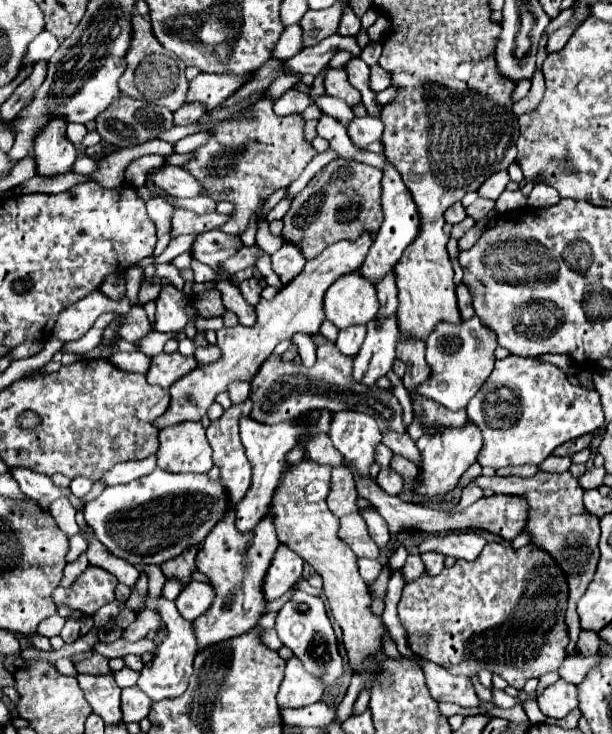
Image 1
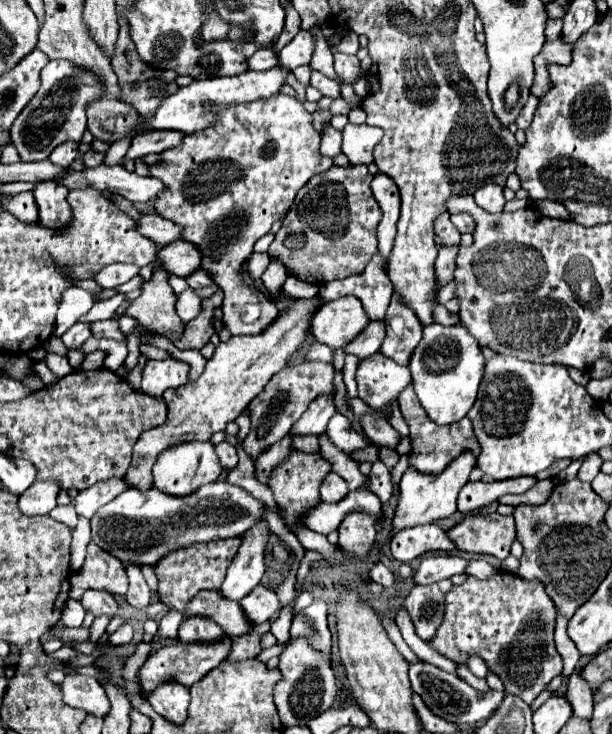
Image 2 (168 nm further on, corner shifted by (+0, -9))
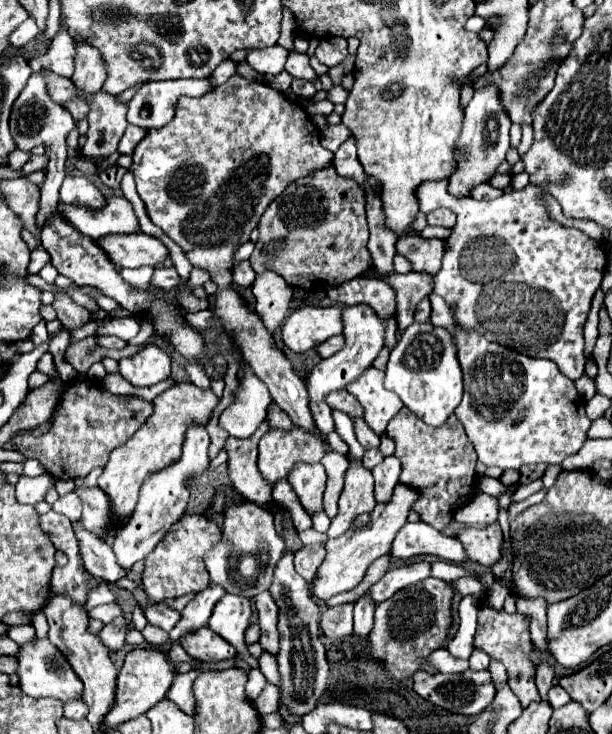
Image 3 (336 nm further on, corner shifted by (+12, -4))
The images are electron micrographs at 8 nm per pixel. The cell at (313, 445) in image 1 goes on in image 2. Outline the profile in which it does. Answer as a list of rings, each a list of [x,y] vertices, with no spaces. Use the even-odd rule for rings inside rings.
[[[300,437],[300,441],[296,441],[296,449],[304,453],[320,453],[318,437]]]

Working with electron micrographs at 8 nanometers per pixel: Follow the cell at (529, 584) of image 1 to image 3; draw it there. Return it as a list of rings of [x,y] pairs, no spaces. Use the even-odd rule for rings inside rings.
[[[482,600],[480,612],[478,612],[478,630],[474,636],[474,646],[484,650],[490,658],[502,660],[502,664],[508,670],[508,684],[512,692],[518,696],[522,708],[526,708],[530,702],[538,702],[538,688],[534,684],[534,666],[530,662],[530,652],[532,652],[532,642],[530,642],[530,632],[528,632],[528,620],[520,614],[508,614],[504,610],[496,612],[488,608],[486,600]]]

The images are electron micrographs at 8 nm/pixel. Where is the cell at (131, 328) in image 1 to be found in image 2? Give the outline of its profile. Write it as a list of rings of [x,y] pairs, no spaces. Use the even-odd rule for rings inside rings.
[[[104,319],[104,321],[94,321],[92,323],[92,335],[94,337],[108,337],[114,341],[126,341],[126,335],[118,329],[118,321],[112,319]]]

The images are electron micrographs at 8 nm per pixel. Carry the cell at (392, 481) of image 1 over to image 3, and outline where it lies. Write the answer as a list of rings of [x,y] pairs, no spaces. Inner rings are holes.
[[[372,448],[372,450],[366,450],[364,452],[364,456],[362,456],[362,462],[364,462],[364,466],[368,468],[368,470],[372,470],[378,462],[382,462],[384,460],[384,456],[382,456],[382,452],[378,450],[378,448]]]

